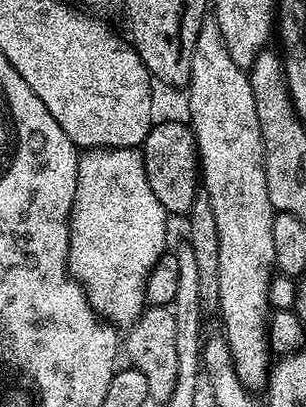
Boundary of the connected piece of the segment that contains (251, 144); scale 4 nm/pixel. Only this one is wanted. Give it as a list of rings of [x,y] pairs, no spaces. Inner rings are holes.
[[[206,19],[199,27],[199,39],[195,39],[195,55],[191,55],[191,79],[187,86],[190,103],[188,124],[197,141],[199,175],[203,189],[209,196],[211,211],[215,211],[215,223],[219,226],[219,299],[217,309],[221,313],[221,325],[225,342],[229,344],[233,370],[239,375],[239,383],[254,391],[261,391],[269,384],[271,348],[269,345],[269,281],[275,275],[275,239],[271,227],[275,210],[267,195],[267,171],[265,148],[259,131],[259,114],[255,111],[255,95],[249,82],[249,74],[240,69],[223,43],[223,31],[215,19]]]

